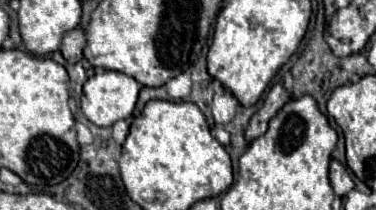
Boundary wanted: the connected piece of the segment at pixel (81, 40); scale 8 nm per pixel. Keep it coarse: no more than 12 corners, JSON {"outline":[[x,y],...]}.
{"outline":[[80,27],[68,31],[60,51],[68,63],[82,61],[86,37]]}

